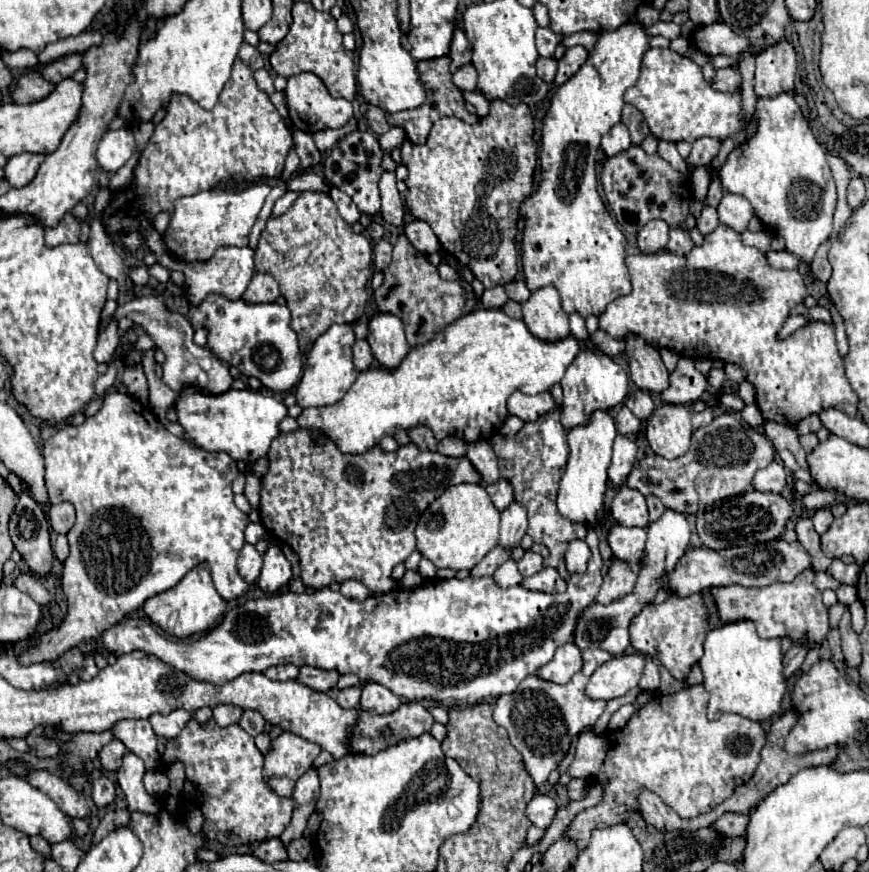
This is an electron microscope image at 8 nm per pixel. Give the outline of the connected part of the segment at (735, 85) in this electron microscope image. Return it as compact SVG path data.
M737 68L717 70L713 88L721 90L721 92L739 92L741 90L741 74L739 74L739 70Z

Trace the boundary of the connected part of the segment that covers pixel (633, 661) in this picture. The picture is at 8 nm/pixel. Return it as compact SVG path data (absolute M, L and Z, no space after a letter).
M639 652L613 656L591 674L587 682L587 696L593 700L611 700L625 696L631 688L637 686L643 666L645 656Z

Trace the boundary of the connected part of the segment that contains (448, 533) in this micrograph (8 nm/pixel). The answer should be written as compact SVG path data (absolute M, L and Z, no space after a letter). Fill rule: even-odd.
M459 484L445 490L421 514L415 536L417 550L437 568L471 570L499 542L501 512L489 502L489 494L479 484Z

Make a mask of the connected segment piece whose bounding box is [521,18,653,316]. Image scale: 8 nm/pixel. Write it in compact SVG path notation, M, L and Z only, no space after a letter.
M631 18L623 26L613 32L605 32L599 36L593 54L579 68L579 72L569 78L555 96L551 98L551 106L543 120L543 140L541 140L541 166L543 166L543 182L537 192L533 192L521 206L521 216L525 220L523 230L523 274L529 290L539 290L543 286L553 284L563 302L563 310L567 314L579 312L581 316L601 314L609 302L617 296L631 292L629 272L625 268L625 236L609 216L607 208L601 202L597 192L597 176L595 176L595 154L599 150L601 134L605 134L611 126L621 122L623 94L631 88L639 74L645 50L649 50L651 34L645 24L637 18Z

